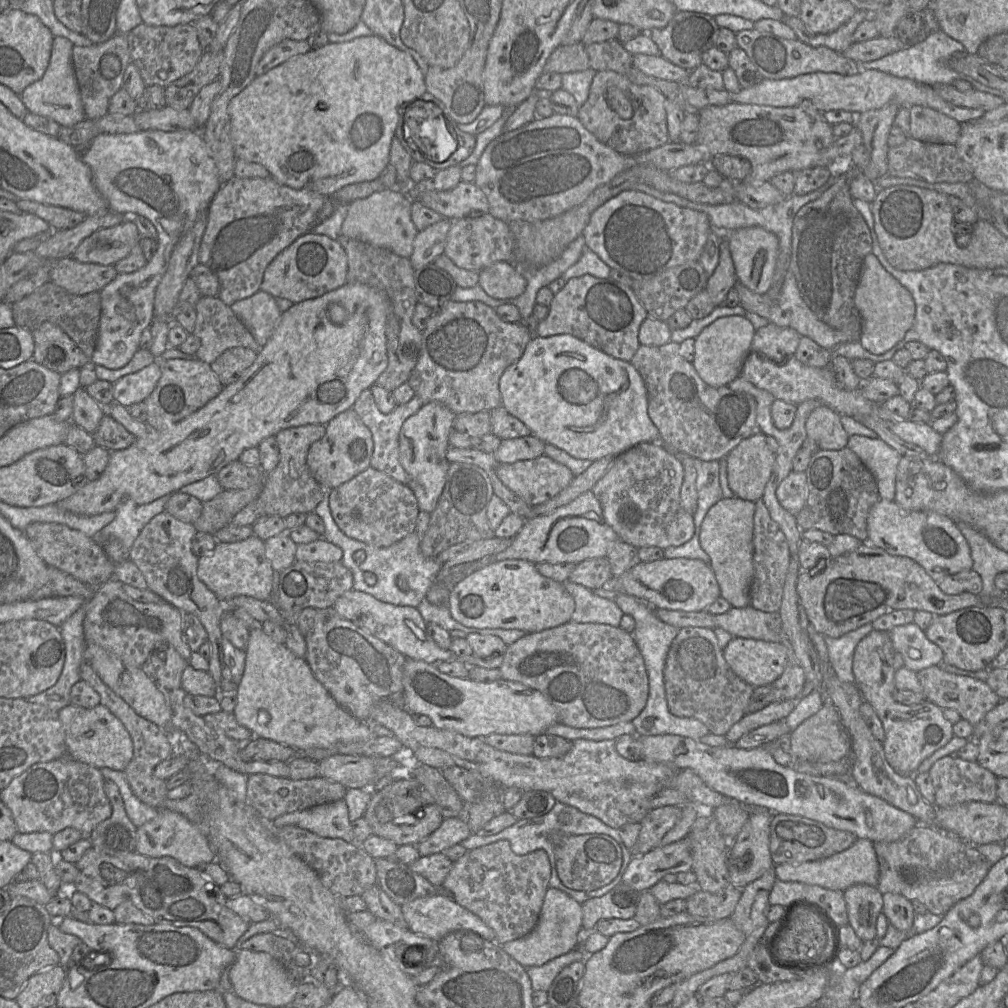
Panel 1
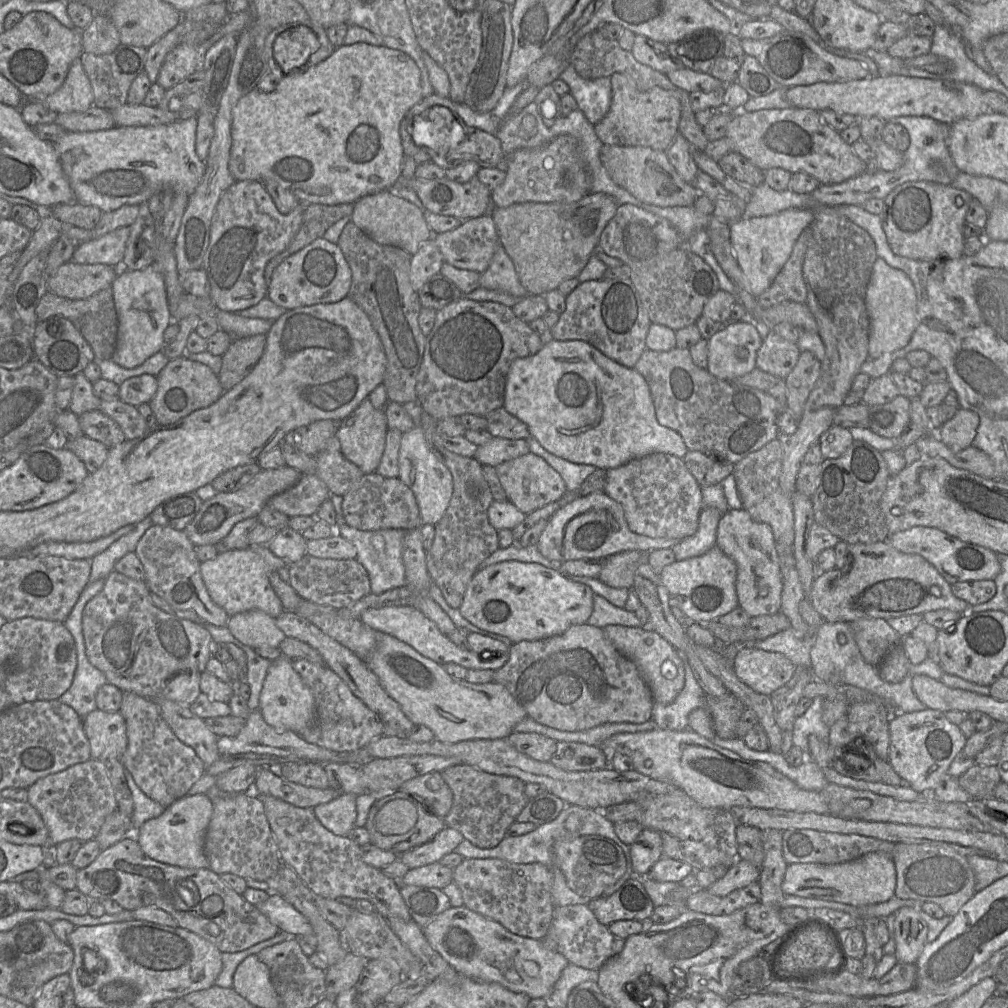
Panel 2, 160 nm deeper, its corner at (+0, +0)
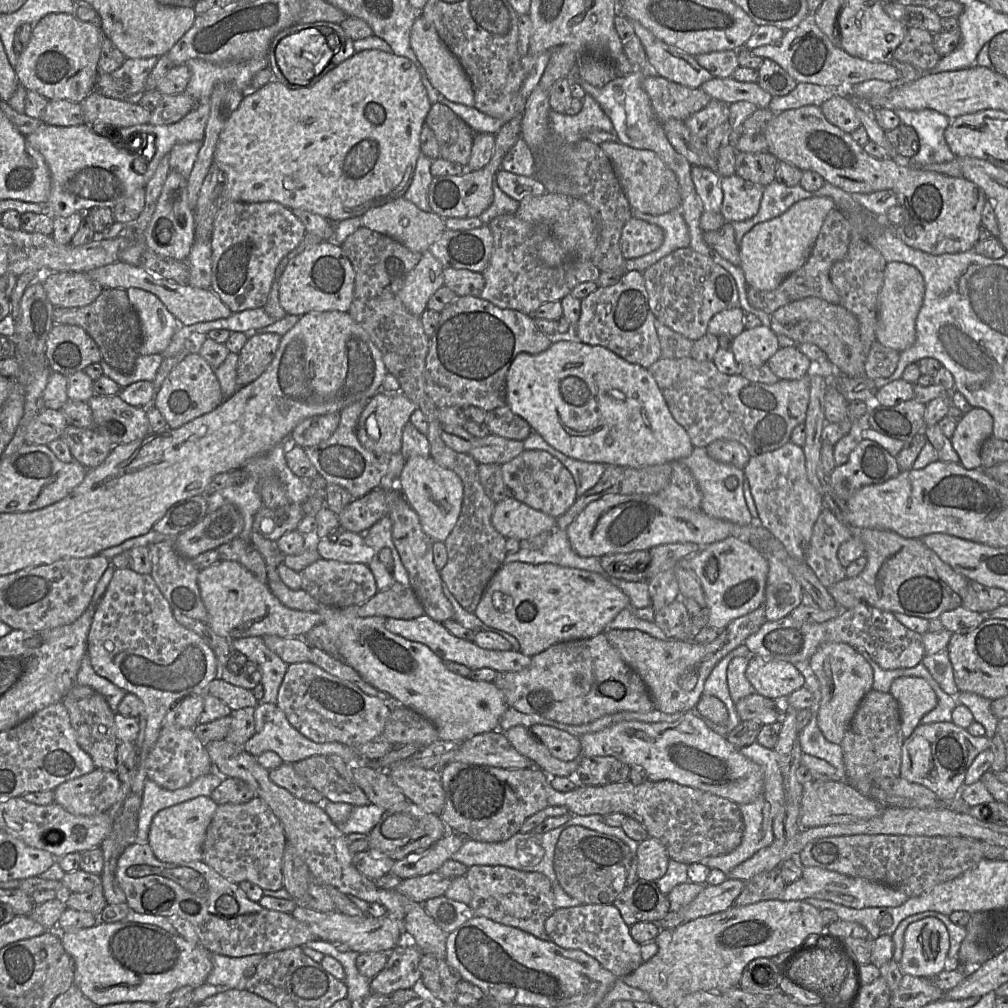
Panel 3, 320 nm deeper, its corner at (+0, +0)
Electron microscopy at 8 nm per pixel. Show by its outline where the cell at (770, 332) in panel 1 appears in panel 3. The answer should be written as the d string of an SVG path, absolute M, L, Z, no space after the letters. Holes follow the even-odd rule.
M797 346L779 348L767 365L779 380L798 380L814 369L813 362Z

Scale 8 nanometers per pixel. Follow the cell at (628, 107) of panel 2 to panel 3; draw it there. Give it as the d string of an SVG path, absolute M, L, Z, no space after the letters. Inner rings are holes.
M655 75L643 80L643 88L661 122L669 119L684 121L712 100L701 88L690 88Z

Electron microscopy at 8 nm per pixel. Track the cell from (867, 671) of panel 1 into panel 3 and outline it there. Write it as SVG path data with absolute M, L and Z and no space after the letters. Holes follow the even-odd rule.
M952 722L920 724L903 741L900 777L929 789L941 803L949 803L958 797L966 772L975 757L986 749L990 749L989 738L972 736Z

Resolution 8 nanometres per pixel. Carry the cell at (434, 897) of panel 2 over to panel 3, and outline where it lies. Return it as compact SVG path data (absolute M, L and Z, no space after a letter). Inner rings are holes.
M445 895L427 900L423 907L446 934L475 916L469 905L448 899Z

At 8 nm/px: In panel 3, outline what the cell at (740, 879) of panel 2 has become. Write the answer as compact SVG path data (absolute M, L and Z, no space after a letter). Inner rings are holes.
M728 878L719 885L705 884L702 891L690 904L675 911L683 918L683 922L725 911L733 906L745 882Z

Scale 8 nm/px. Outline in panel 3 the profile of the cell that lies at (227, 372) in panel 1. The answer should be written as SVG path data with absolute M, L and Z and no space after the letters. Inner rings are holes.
M260 333L248 337L238 354L237 387L257 379L269 366L279 347L281 335Z

